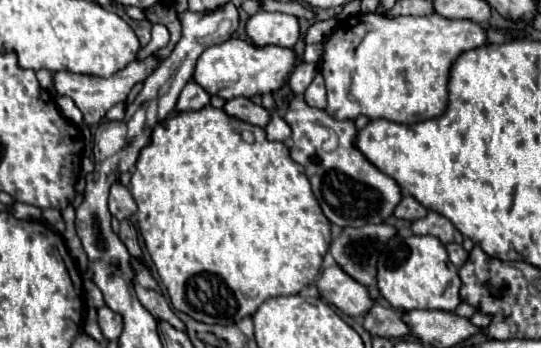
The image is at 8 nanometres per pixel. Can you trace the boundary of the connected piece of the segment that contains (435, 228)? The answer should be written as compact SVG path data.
M430 210L424 218L412 222L412 232L414 232L414 234L434 236L434 238L438 238L442 244L450 244L450 242L462 244L462 234L454 228L454 224L452 224L448 218L444 218L442 214L432 212L432 210Z

